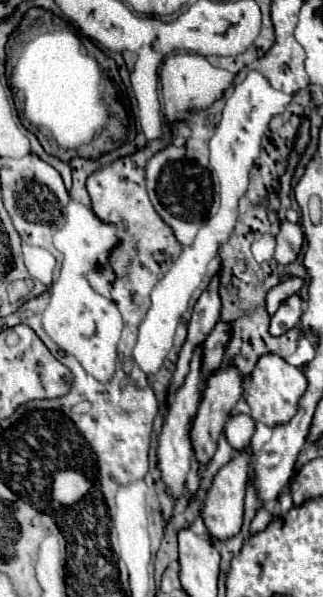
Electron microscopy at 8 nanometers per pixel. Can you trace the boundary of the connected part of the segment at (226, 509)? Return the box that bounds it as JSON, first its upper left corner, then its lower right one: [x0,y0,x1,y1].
[202,450,250,540]

